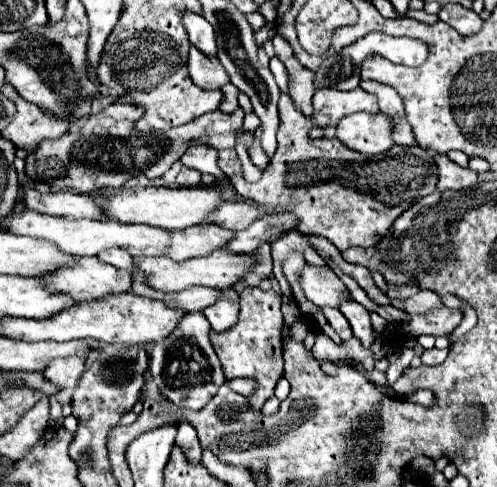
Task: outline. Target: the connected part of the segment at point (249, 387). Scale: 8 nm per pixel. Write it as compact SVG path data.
M239 377L239 379L233 379L231 381L231 387L237 391L237 393L241 393L241 395L245 395L245 397L249 397L249 395L253 395L255 393L257 381L255 379L251 379L251 377Z

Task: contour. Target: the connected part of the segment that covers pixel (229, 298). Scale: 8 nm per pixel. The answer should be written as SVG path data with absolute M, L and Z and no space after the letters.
M225 289L221 299L215 305L207 307L203 315L209 319L215 333L229 331L239 317L239 295L235 293L235 289Z

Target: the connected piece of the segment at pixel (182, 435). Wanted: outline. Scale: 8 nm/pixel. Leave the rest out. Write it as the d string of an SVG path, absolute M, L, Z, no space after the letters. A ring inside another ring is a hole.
M181 421L179 423L179 431L177 431L177 439L175 445L183 451L183 455L187 457L187 461L191 461L193 465L197 465L201 461L201 447L199 447L199 439L195 435L195 429Z

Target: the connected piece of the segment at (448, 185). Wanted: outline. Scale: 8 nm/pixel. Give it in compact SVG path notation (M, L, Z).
M437 155L435 163L439 163L439 183L437 189L445 191L463 191L463 189L471 189L479 183L479 177L475 171L471 169L461 169L459 165L451 163L445 155Z

